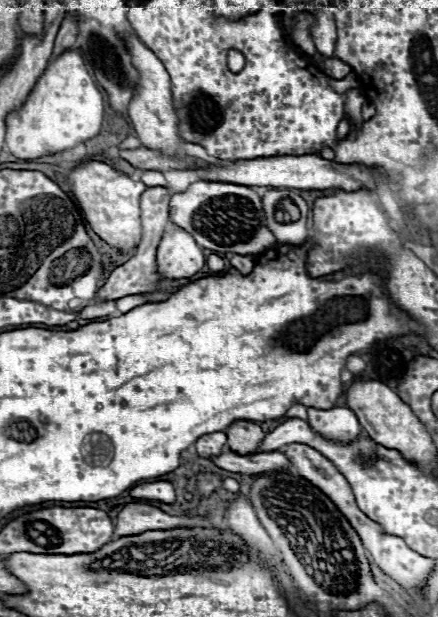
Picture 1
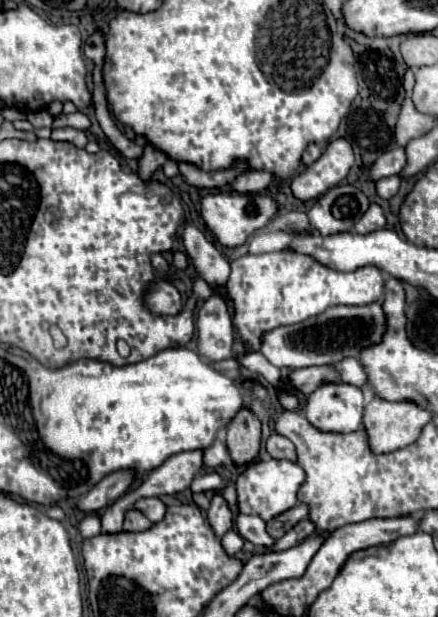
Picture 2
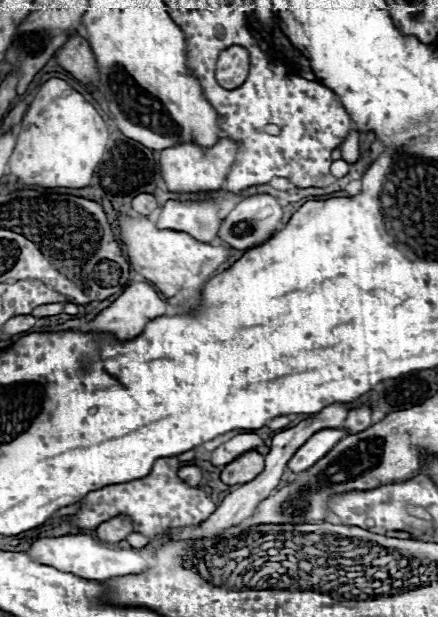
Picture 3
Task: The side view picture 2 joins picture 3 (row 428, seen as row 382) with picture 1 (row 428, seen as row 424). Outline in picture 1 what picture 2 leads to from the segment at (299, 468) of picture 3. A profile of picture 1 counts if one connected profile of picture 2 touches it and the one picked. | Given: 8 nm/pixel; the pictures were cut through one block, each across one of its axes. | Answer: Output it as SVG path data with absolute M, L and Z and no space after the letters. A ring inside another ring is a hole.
M334 406L328 410L308 408L308 424L322 436L332 440L354 440L362 428L356 414L350 408Z

